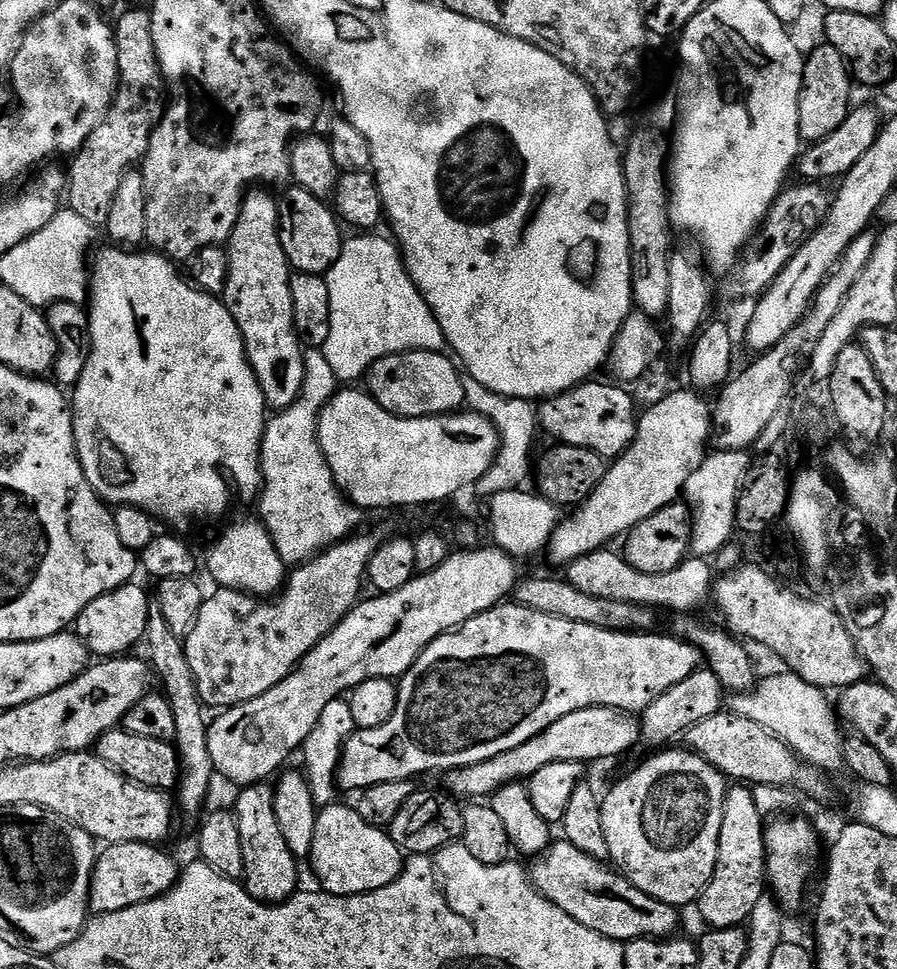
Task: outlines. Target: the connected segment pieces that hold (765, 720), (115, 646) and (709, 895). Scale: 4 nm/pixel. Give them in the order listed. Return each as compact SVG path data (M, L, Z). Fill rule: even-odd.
M780 670L777 676L768 676L759 681L751 692L731 697L731 711L758 722L767 732L784 741L803 763L814 768L829 770L841 763L842 736L839 736L841 721L837 709L828 701L829 693L818 686L810 686L792 672Z
M136 582L123 584L118 590L102 594L78 614L74 625L75 635L96 658L120 658L137 643L143 641L148 625L150 596L136 585Z
M732 786L724 795L724 817L722 818L722 834L718 846L718 862L710 882L704 888L704 893L698 901L700 916L708 923L709 929L738 928L747 925L752 916L754 906L758 906L758 898L766 895L766 873L764 870L764 829L765 821L760 821L762 808L756 804L756 796L751 787Z

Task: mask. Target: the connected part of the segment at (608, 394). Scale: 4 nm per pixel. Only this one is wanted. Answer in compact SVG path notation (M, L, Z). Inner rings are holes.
M585 382L577 388L566 390L557 396L549 396L538 408L538 424L553 436L553 441L578 446L579 448L589 448L594 450L605 462L615 461L617 457L623 455L635 440L638 409L632 401L632 396L627 387L617 386L615 383L596 384L597 382Z

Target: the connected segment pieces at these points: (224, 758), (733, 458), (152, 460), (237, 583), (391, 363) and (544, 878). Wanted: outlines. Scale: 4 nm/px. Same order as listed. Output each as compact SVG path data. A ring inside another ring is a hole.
M495 546L456 550L438 570L413 576L402 590L361 599L278 686L250 702L221 711L217 715L220 717L209 723L208 745L213 769L235 786L258 784L275 777L287 765L284 763L292 752L303 749L322 710L330 702L351 693L362 682L404 676L430 642L511 597L518 583L516 564L513 557Z
M716 450L709 453L698 470L690 476L683 495L692 517L690 550L695 557L713 557L731 541L735 531L737 494L751 468L751 461L751 455L747 451Z
M107 246L95 253L90 264L90 303L87 305L88 331L84 369L75 388L70 392L72 425L76 439L76 454L86 474L88 484L100 499L112 506L133 504L136 508L147 509L152 496L160 496L160 516L176 528L184 528L191 520L204 520L207 516L220 516L232 504L232 492L228 480L220 473L220 468L228 472L236 483L236 492L244 500L255 501L260 495L262 477L260 475L260 443L264 437L266 405L262 386L250 366L244 352L244 339L238 330L238 322L224 305L223 299L211 296L201 288L193 286L183 275L176 276L177 265L168 257L155 250L125 250L120 246Z
M259 519L236 520L220 532L208 552L208 572L220 588L232 588L257 598L272 598L286 583L286 565Z
M399 352L382 358L368 368L366 391L387 412L401 418L447 416L464 404L464 394L461 369L446 357L444 352Z
M553 839L546 851L535 857L531 864L532 885L547 900L566 910L574 922L582 922L582 926L606 938L621 942L668 938L680 924L681 913L677 909L650 898L650 894L642 894L642 890L633 886L615 867L590 858L585 849L566 839Z

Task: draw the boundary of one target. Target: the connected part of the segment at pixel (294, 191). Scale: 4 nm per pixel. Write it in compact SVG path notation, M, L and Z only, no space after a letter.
M297 186L289 187L285 190L284 197L281 195L278 200L278 226L282 250L286 250L286 258L295 271L324 276L340 257L341 221L323 199L308 193L306 189Z

